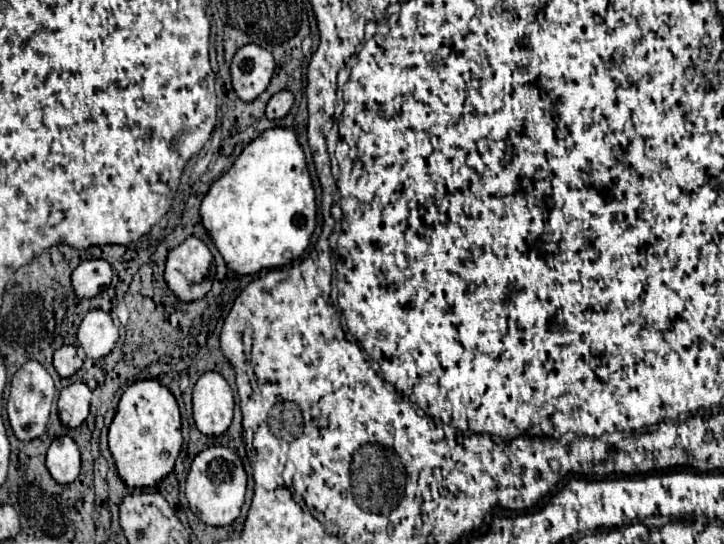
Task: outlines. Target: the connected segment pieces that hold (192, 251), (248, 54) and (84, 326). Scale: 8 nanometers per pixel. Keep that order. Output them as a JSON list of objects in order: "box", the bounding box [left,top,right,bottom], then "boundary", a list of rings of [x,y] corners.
[{"box":[164,237,212,301],"boundary":[[[188,237],[182,245],[168,253],[164,281],[180,301],[202,299],[210,287],[212,255],[198,237]]]},{"box":[230,43,274,101],"boundary":[[[250,43],[234,53],[230,75],[232,87],[242,101],[254,101],[270,83],[274,73],[274,57],[270,51]]]},{"box":[78,311,118,359],"boundary":[[[90,311],[80,323],[78,343],[86,357],[102,359],[106,357],[118,341],[118,327],[112,323],[110,315],[104,311]]]}]

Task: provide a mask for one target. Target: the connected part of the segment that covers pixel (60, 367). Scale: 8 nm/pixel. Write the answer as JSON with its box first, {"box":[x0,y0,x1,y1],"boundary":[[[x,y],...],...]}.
{"box":[54,345,84,377],"boundary":[[[72,345],[60,347],[54,353],[54,369],[60,377],[72,377],[82,367],[82,363],[84,363],[82,357],[78,355],[76,347],[72,347]]]}

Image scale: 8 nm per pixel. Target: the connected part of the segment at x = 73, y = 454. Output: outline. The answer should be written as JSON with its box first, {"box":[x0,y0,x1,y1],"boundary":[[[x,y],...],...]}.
{"box":[46,437,80,483],"boundary":[[[70,437],[54,439],[46,453],[46,467],[56,483],[72,483],[80,473],[80,451],[76,443]]]}

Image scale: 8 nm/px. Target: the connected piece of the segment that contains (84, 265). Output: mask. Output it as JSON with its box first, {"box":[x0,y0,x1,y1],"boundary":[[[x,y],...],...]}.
{"box":[72,259,112,299],"boundary":[[[104,259],[82,261],[72,273],[72,289],[76,297],[92,299],[102,293],[112,281],[112,267]]]}

